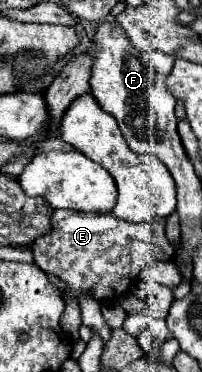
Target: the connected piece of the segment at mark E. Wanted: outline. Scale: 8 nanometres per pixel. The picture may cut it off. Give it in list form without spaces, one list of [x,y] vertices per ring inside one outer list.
[[[54,210],[50,222],[52,222],[50,234],[44,234],[44,236],[36,238],[36,242],[34,242],[32,254],[34,254],[36,264],[44,272],[50,272],[50,274],[58,276],[60,280],[64,280],[72,288],[74,294],[78,294],[80,290],[86,290],[98,302],[126,294],[132,280],[138,278],[140,270],[144,270],[144,266],[148,262],[172,260],[176,254],[176,248],[172,248],[172,244],[168,242],[166,234],[164,234],[164,220],[130,224],[130,222],[116,218],[114,214],[84,214],[84,212],[76,212],[76,210]]]

